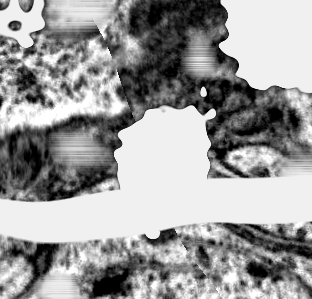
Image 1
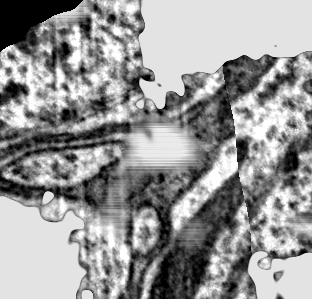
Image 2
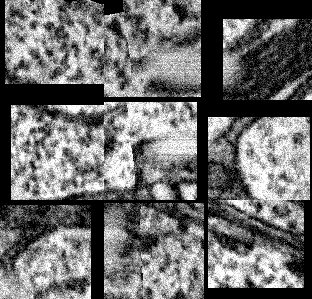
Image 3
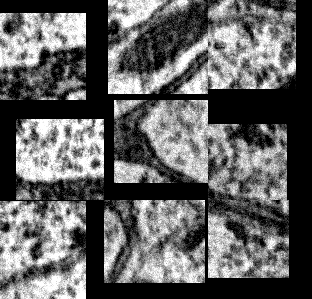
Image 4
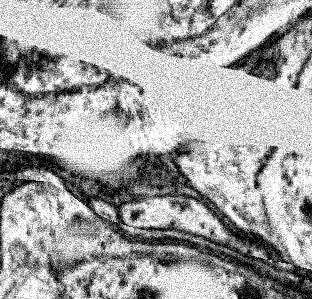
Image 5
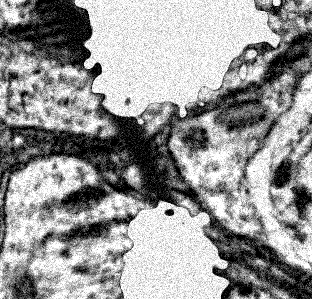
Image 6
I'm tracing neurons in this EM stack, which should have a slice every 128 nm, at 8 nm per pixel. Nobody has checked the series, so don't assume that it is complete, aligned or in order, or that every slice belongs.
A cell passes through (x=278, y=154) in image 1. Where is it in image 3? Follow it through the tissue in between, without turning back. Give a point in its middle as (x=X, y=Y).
(x=273, y=209)

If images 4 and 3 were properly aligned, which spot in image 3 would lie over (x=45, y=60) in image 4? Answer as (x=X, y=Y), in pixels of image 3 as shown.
(x=144, y=150)

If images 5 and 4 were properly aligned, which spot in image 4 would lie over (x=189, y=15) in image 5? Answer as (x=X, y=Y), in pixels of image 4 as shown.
(x=114, y=21)

